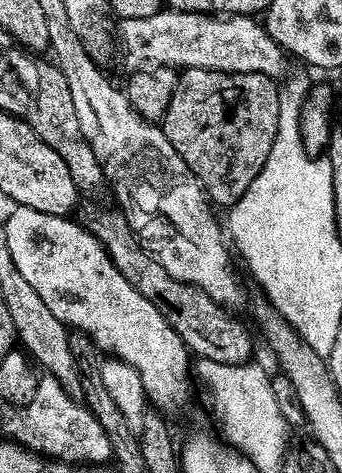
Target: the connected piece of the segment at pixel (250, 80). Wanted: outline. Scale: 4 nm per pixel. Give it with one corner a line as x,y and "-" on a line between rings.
206,68
184,70
176,79
174,96
162,129
178,156
196,174
204,193
217,207
231,208
262,172
274,132
278,132
280,87
265,74
231,74

